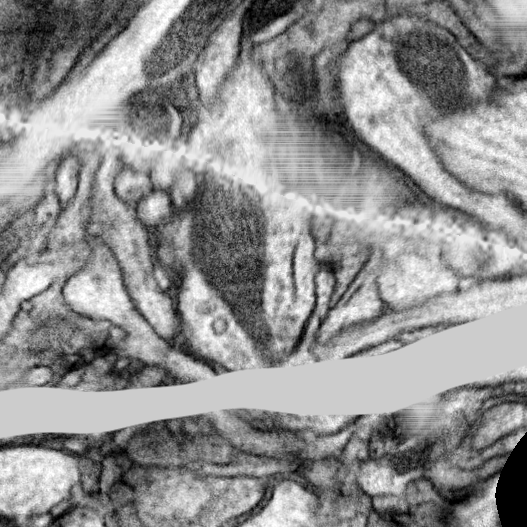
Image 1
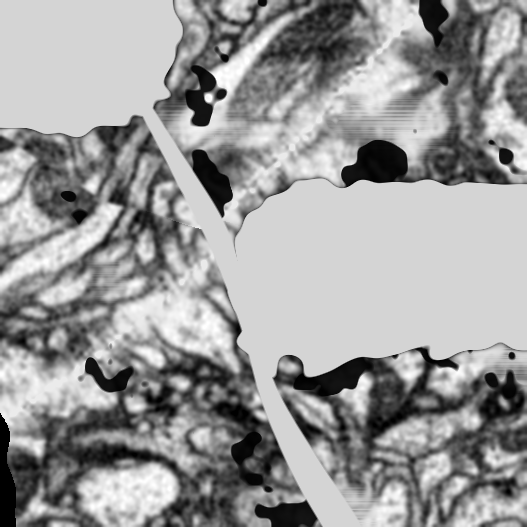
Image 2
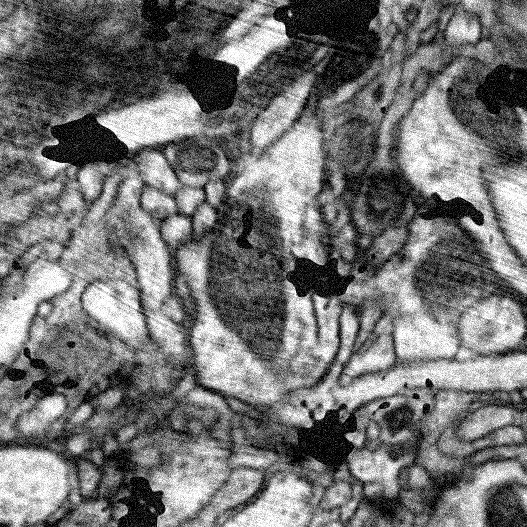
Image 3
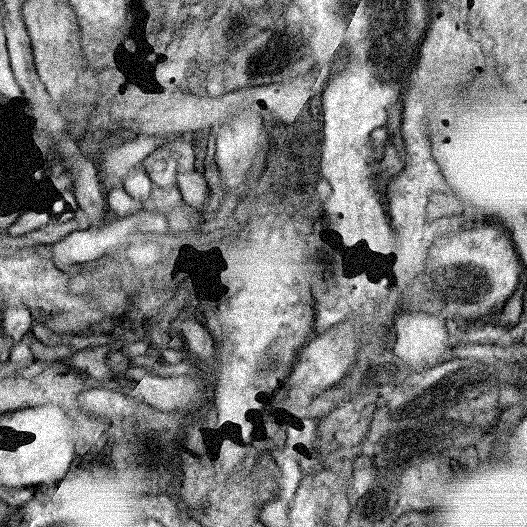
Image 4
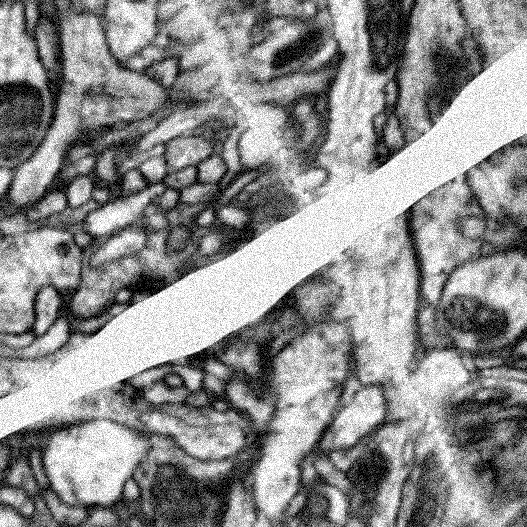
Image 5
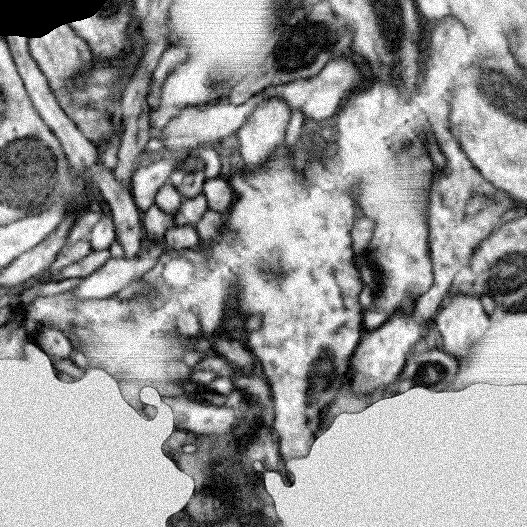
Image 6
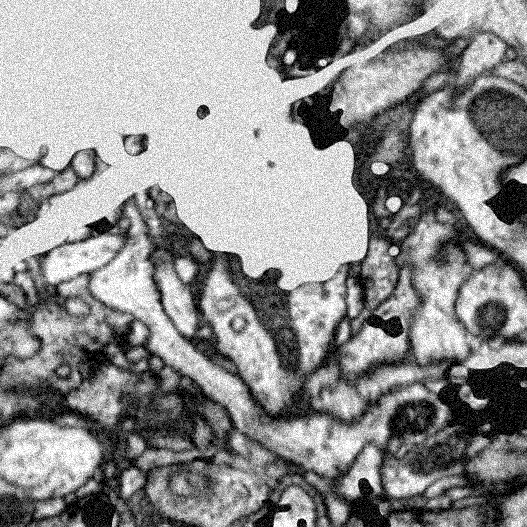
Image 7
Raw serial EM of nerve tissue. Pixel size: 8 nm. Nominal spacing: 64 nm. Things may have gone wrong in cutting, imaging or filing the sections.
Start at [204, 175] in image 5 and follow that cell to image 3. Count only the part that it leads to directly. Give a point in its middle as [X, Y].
[215, 191]

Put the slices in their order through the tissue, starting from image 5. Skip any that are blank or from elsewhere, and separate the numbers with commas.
5, 4, 6, 2, 7, 1, 3

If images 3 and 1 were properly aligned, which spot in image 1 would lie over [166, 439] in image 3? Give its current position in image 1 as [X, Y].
[163, 440]

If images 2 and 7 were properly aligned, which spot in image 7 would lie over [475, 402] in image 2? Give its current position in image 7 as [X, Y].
[379, 410]

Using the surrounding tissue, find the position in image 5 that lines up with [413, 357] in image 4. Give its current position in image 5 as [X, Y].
[433, 383]

